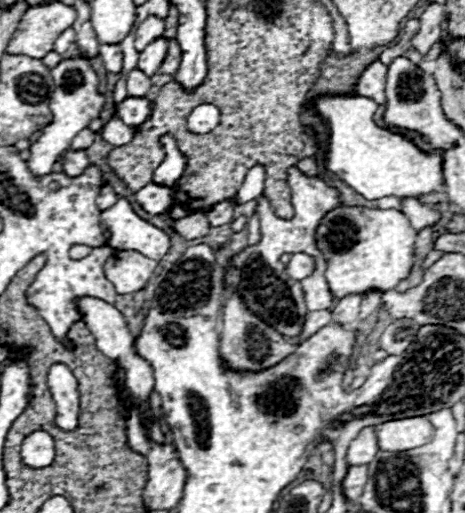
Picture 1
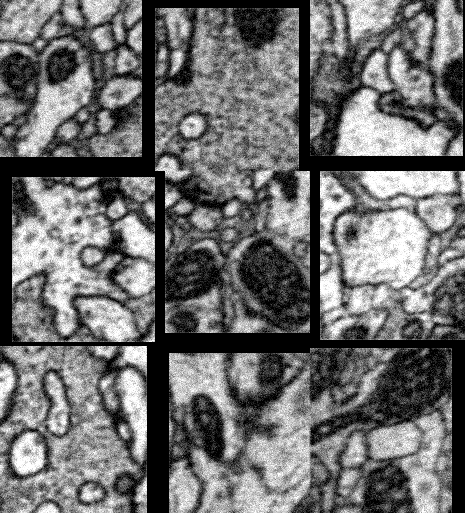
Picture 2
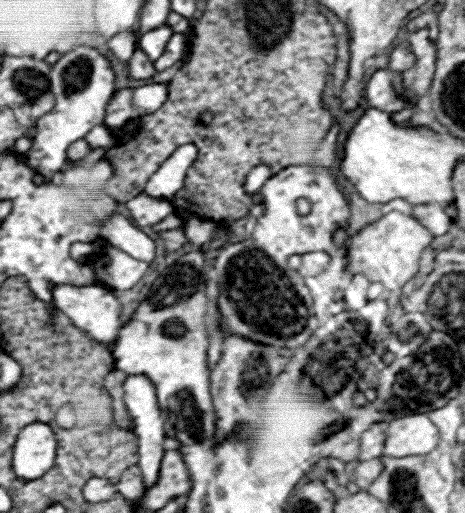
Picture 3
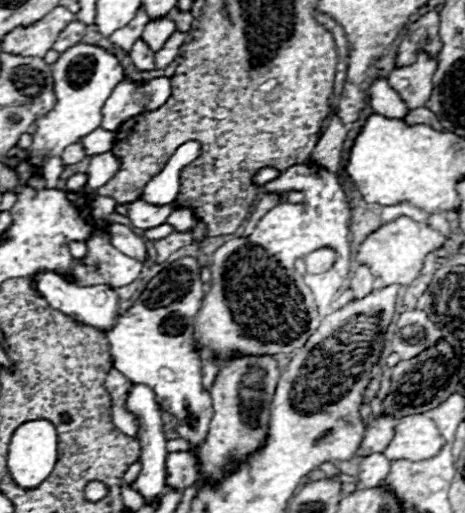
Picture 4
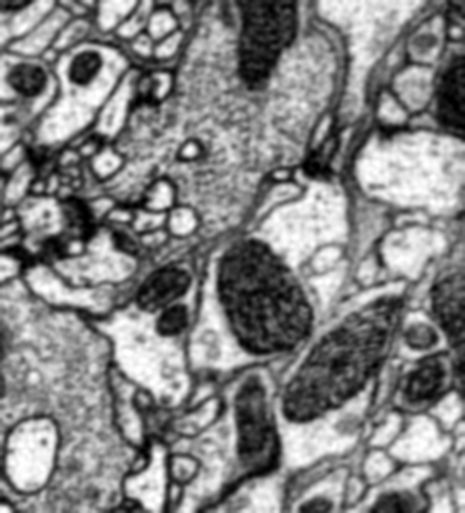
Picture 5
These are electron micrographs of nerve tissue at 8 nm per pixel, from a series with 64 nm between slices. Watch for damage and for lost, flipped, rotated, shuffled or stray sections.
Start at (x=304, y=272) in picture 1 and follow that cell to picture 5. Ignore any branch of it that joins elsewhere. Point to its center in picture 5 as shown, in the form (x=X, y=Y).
(x=325, y=259)

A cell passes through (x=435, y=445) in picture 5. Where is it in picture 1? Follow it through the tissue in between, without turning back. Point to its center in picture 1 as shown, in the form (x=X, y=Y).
(x=404, y=435)

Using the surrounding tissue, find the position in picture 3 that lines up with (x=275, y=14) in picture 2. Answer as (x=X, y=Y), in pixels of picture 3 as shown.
(x=287, y=6)

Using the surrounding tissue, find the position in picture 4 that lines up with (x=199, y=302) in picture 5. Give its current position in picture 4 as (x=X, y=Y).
(x=199, y=302)

